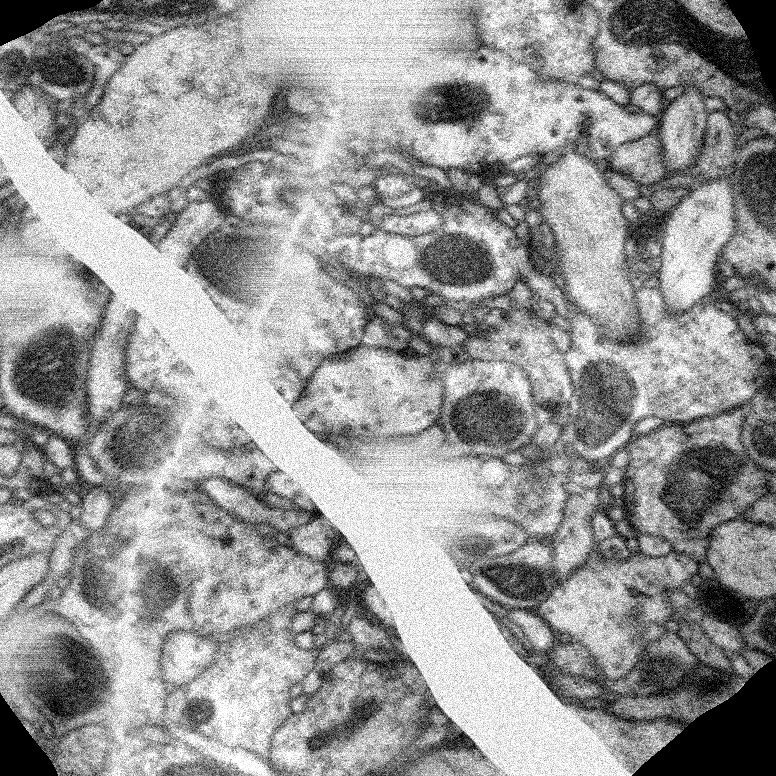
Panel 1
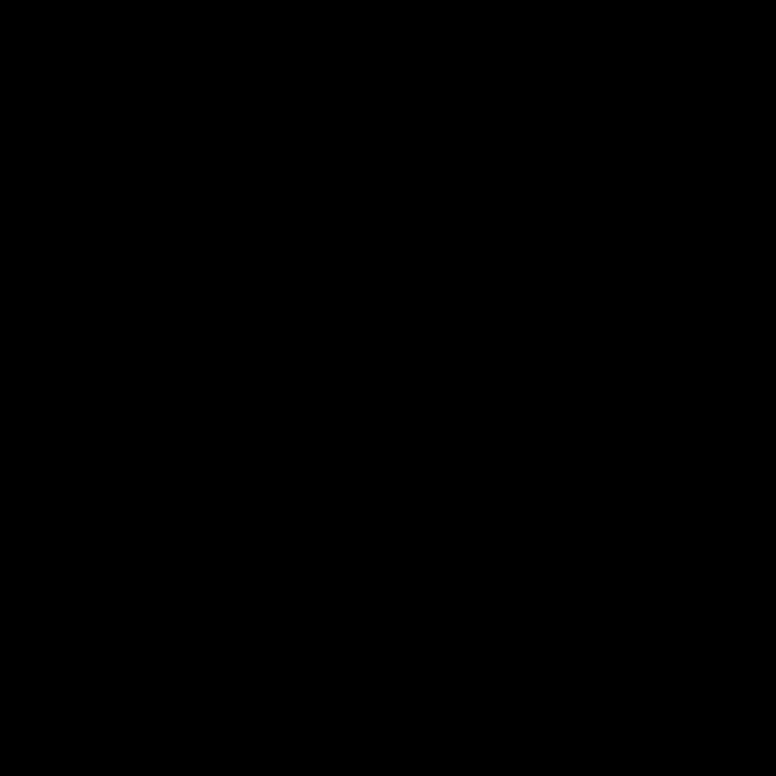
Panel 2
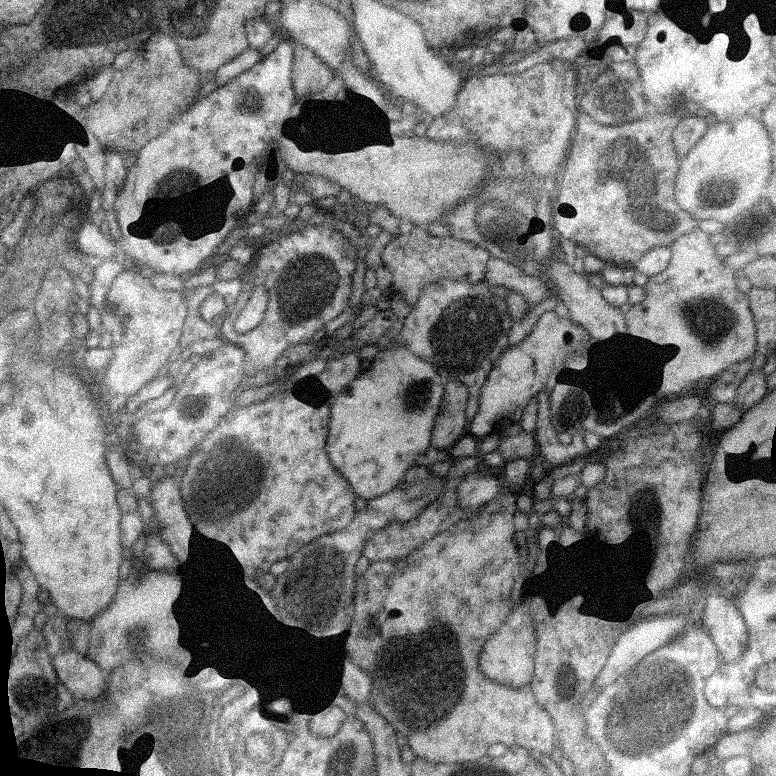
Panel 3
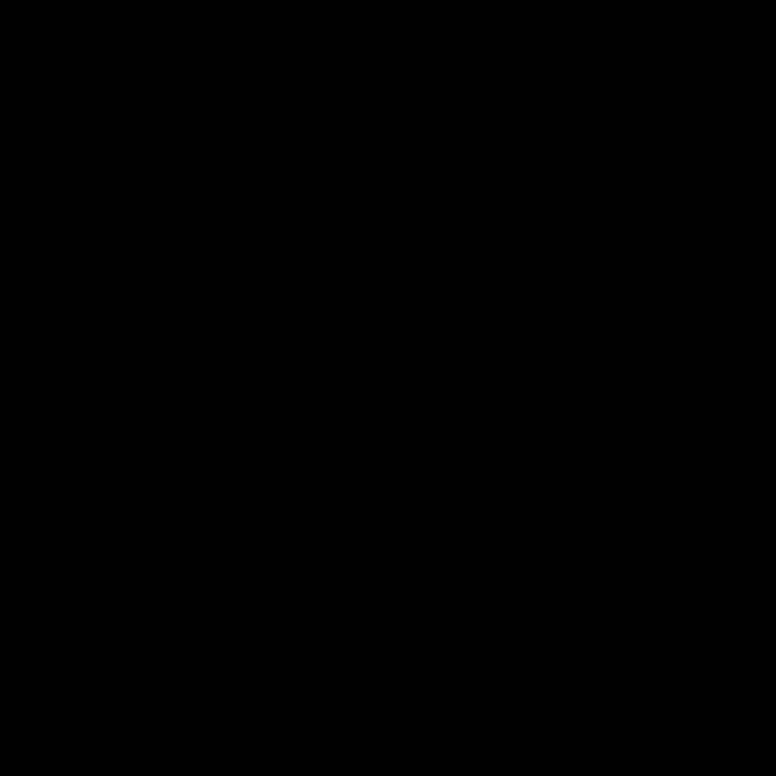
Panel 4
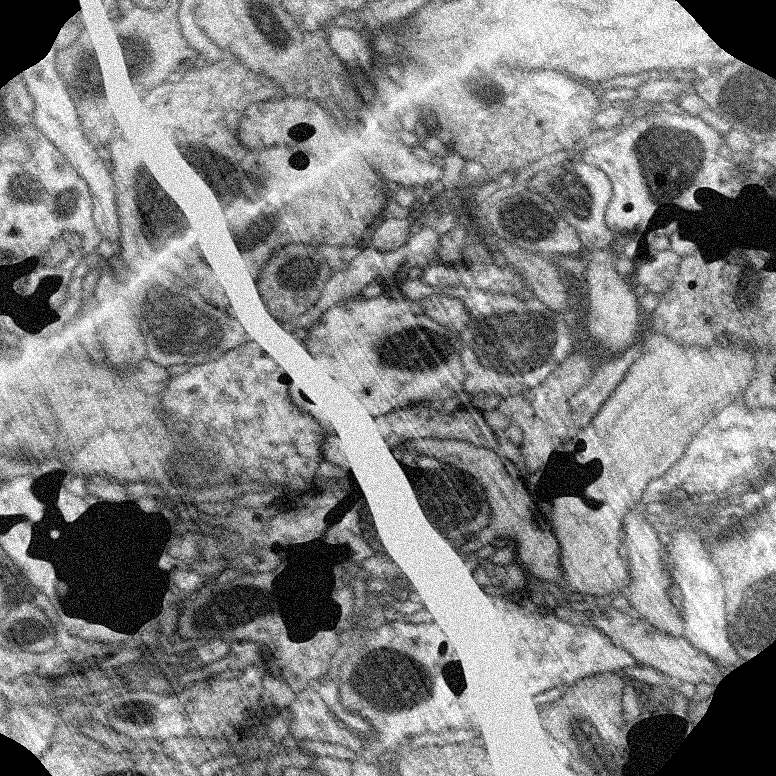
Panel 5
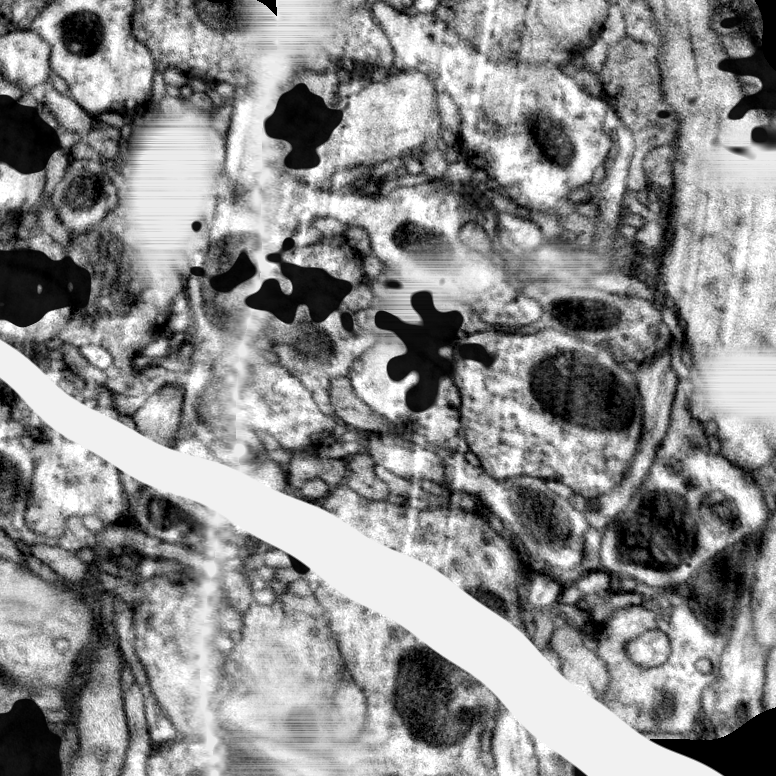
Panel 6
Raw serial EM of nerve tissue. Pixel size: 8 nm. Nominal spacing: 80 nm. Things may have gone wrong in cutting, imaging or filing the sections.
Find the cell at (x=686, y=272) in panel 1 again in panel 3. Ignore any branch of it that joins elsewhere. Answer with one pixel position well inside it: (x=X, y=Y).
(x=402, y=63)

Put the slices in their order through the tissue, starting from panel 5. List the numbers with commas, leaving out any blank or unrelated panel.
5, 3, 1, 6

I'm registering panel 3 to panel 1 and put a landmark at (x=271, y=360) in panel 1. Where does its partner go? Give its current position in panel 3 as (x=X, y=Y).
(x=307, y=489)

